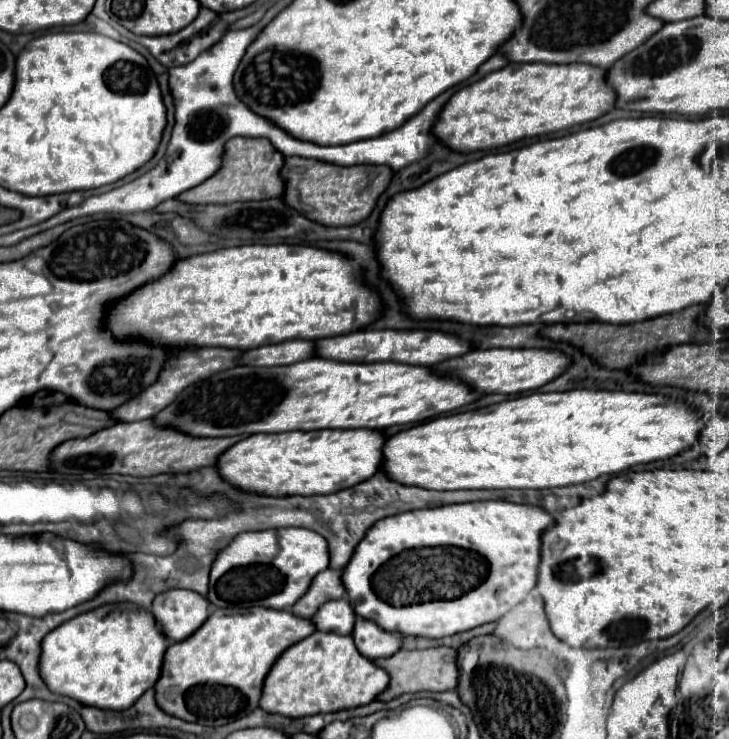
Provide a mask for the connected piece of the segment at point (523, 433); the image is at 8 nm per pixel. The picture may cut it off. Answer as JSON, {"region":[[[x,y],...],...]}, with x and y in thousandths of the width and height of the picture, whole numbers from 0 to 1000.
{"region":[[[782,528],[782,530],[735,530],[735,533],[724,533],[724,536],[713,536],[713,539],[702,539],[702,541],[691,541],[686,547],[672,547],[664,552],[653,552],[653,555],[642,555],[642,558],[626,558],[626,560],[612,560],[612,563],[601,563],[590,571],[573,574],[568,579],[551,582],[535,593],[529,593],[527,604],[524,604],[524,631],[521,636],[540,652],[551,652],[554,658],[579,658],[584,663],[653,663],[653,660],[667,660],[667,663],[694,663],[694,660],[760,660],[760,658],[782,658],[782,655],[801,655],[809,652],[826,641],[848,641],[870,628],[886,628],[886,625],[900,625],[900,622],[911,622],[919,617],[933,614],[936,609],[947,606],[952,601],[952,595],[957,593],[960,582],[966,579],[960,563],[944,552],[941,547],[925,541],[925,539],[914,539],[914,536],[903,536],[903,533],[875,533],[875,530],[837,530],[837,528]]]}

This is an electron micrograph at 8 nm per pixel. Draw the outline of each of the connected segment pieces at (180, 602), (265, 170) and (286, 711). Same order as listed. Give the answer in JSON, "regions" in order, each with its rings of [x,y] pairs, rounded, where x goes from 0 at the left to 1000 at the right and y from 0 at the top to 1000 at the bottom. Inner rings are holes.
{"regions":[[[[230,798],[211,812],[209,831],[230,866],[247,869],[283,842],[288,834],[288,815],[283,806],[263,798]]],[[[318,187],[307,198],[305,225],[299,235],[266,252],[266,257],[247,263],[244,271],[255,276],[316,276],[335,271],[384,268],[390,260],[390,246],[384,238],[387,217],[390,211],[381,203],[376,203],[376,198],[365,187]]],[[[431,855],[414,869],[398,874],[379,893],[370,912],[365,915],[357,958],[395,972],[480,961],[516,947],[516,942],[529,934],[532,923],[535,915],[529,912],[529,907],[513,901],[513,896],[499,890],[488,880],[483,861]]]]}

